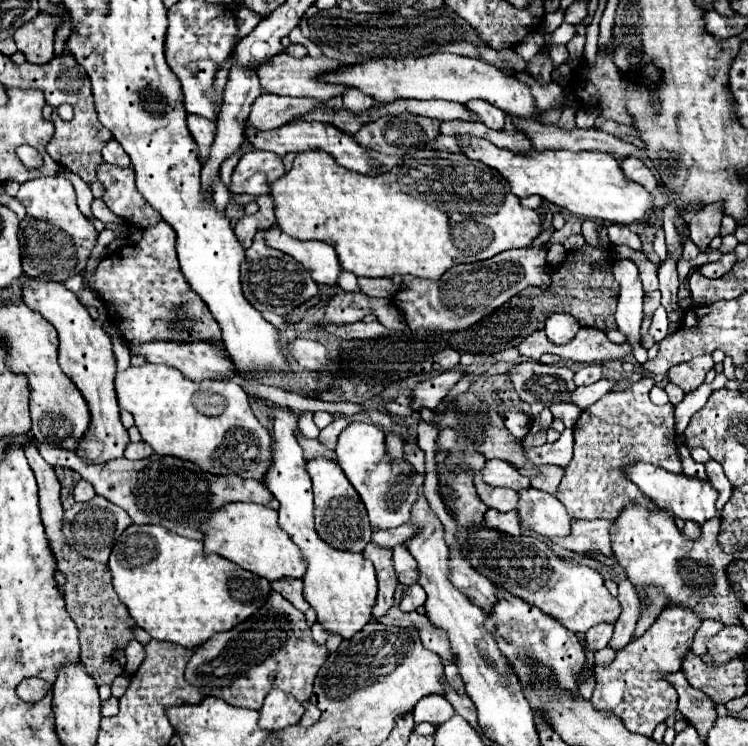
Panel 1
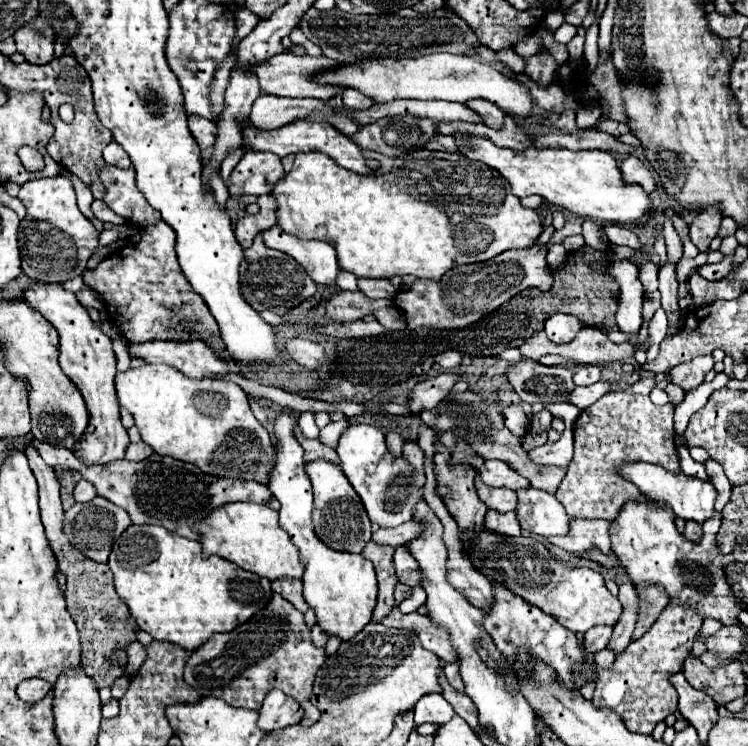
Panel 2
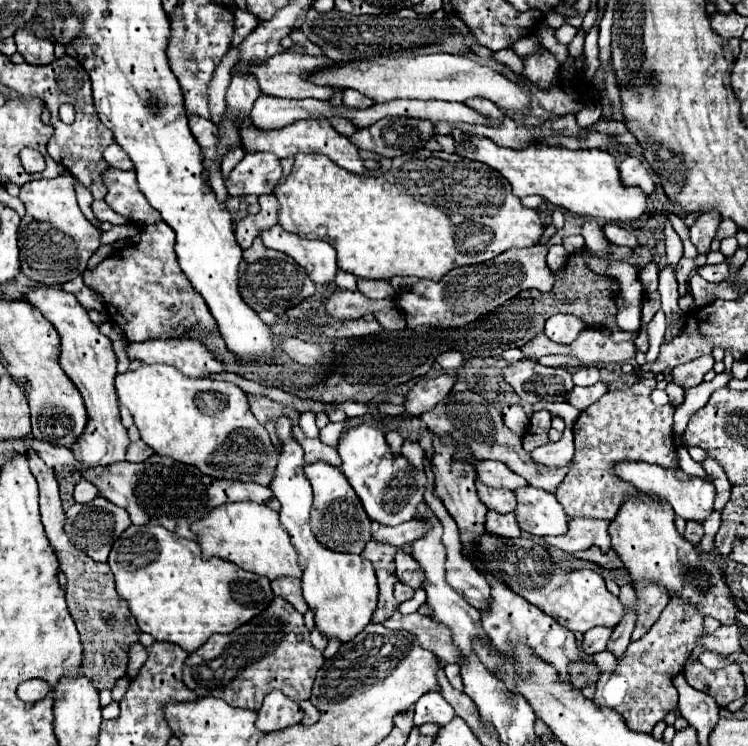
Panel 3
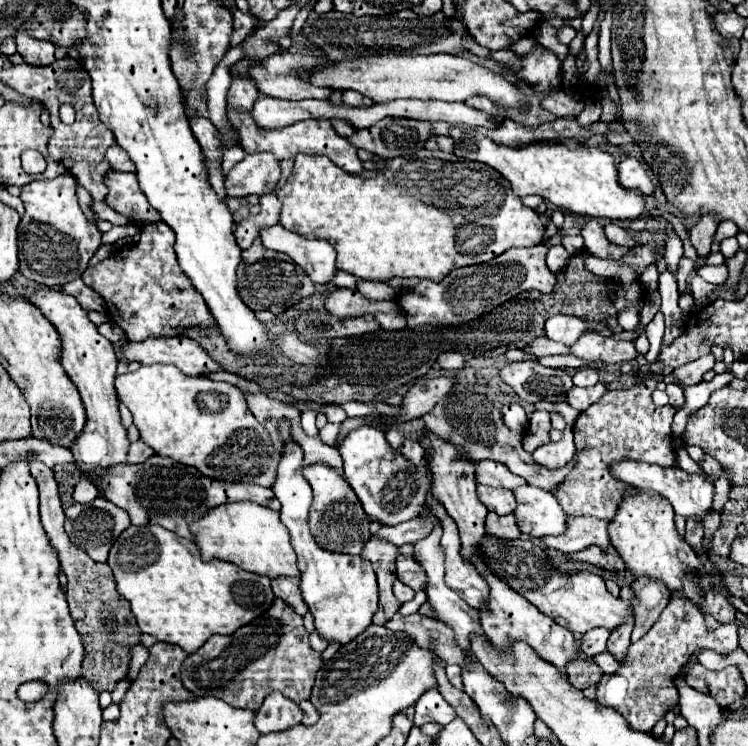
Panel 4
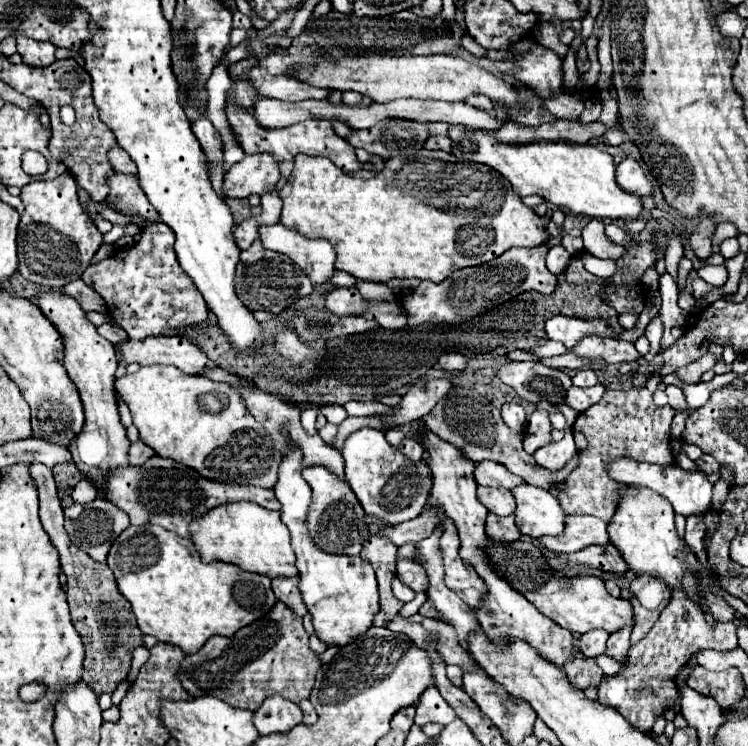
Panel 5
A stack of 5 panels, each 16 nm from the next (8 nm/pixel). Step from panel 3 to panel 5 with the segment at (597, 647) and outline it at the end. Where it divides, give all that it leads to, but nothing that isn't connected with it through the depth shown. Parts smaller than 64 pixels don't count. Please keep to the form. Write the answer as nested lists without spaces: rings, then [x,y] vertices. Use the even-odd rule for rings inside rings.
[[[592,630],[584,636],[580,636],[578,642],[578,650],[586,656],[586,658],[598,658],[604,654],[606,650],[606,640],[608,640],[608,632],[600,632],[600,630]]]

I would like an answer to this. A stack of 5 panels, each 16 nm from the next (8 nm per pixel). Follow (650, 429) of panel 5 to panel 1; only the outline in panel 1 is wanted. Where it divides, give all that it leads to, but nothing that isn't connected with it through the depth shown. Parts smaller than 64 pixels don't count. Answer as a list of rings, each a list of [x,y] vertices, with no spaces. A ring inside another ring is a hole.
[[[652,376],[640,378],[630,388],[608,392],[596,404],[582,410],[574,426],[574,458],[566,466],[566,474],[556,492],[556,498],[564,504],[570,518],[616,520],[622,508],[630,502],[654,508],[654,502],[622,474],[620,468],[626,464],[648,462],[674,474],[682,472],[674,442],[674,406],[652,404],[648,398],[652,386]]]

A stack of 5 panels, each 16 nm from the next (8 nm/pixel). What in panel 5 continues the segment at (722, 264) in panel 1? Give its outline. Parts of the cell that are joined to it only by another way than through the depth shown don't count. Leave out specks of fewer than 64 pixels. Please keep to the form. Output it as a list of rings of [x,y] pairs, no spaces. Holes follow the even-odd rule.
[[[702,266],[702,268],[698,270],[698,276],[700,276],[702,280],[706,280],[708,284],[720,288],[720,286],[724,286],[726,280],[728,280],[728,270],[726,270],[726,266]]]

